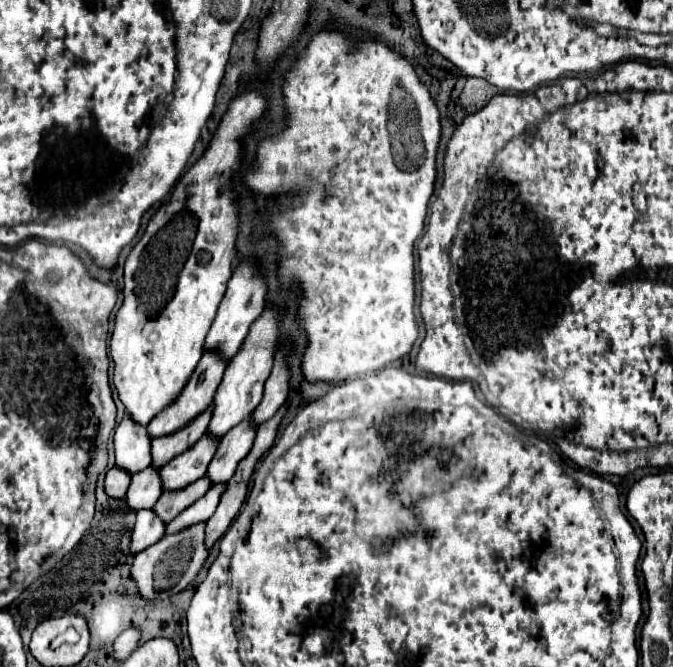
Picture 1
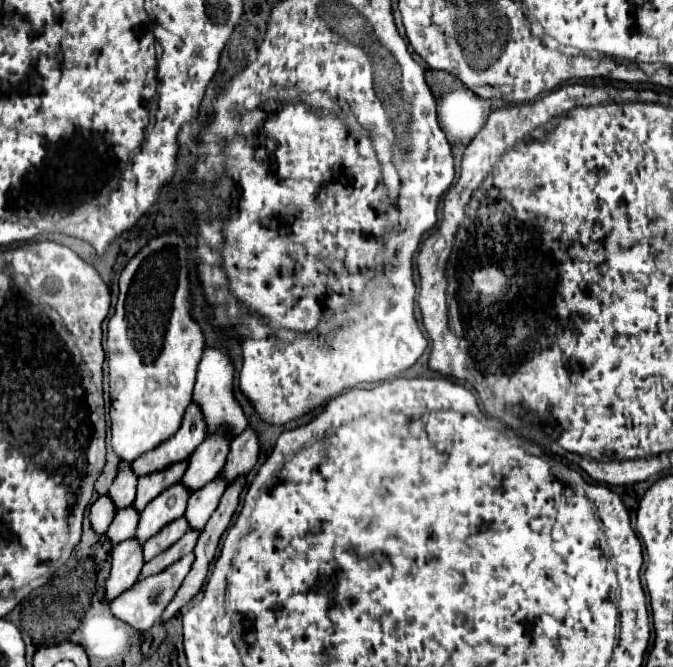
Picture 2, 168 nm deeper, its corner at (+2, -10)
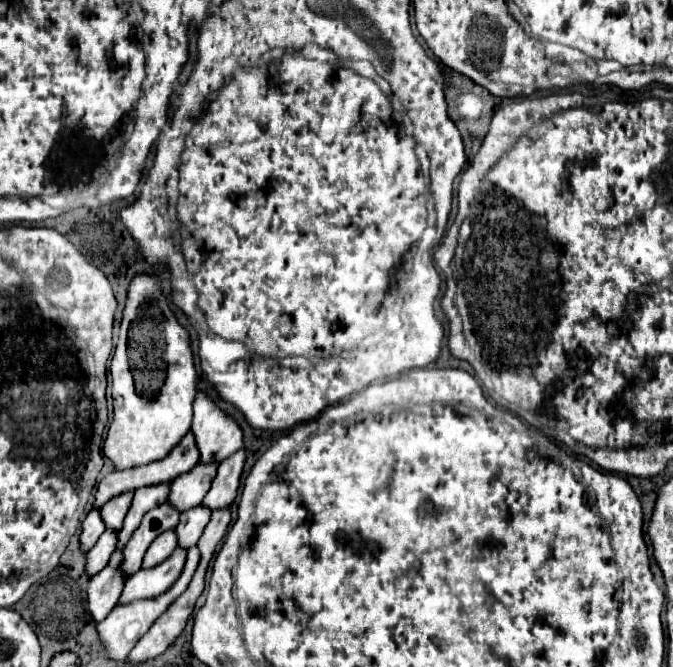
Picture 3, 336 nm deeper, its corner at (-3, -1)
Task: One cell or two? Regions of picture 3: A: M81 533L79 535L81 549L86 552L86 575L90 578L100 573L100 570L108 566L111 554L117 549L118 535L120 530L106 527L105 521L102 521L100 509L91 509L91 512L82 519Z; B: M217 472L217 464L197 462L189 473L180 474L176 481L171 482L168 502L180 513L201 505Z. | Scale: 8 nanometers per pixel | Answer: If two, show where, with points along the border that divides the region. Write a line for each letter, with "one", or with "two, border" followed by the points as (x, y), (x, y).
A: two, border (106, 527), (96, 540), (86, 553)
B: one

